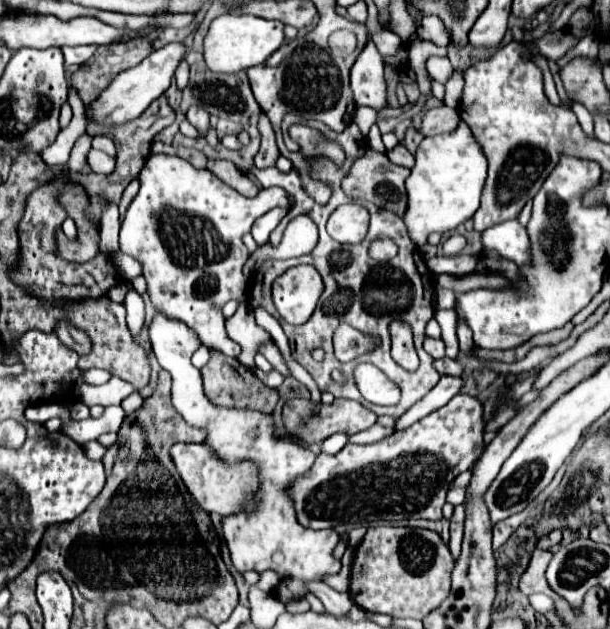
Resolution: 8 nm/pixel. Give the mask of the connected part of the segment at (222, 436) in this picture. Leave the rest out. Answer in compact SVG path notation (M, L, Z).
M156 311L148 327L152 351L162 369L172 375L172 403L180 415L194 427L206 427L208 439L206 445L216 449L226 461L250 459L262 467L262 489L258 493L258 507L254 513L238 513L222 519L222 531L232 555L232 563L238 571L266 571L274 569L282 575L274 597L286 603L286 599L298 599L306 595L308 581L320 581L326 573L338 573L340 561L332 557L334 547L338 545L338 532L334 528L314 530L302 527L296 521L292 501L286 497L284 487L294 477L306 473L316 455L298 443L280 443L272 433L272 417L246 409L218 409L214 407L204 391L200 371L190 363L190 357L200 347L200 341L186 323L168 319L162 311Z

